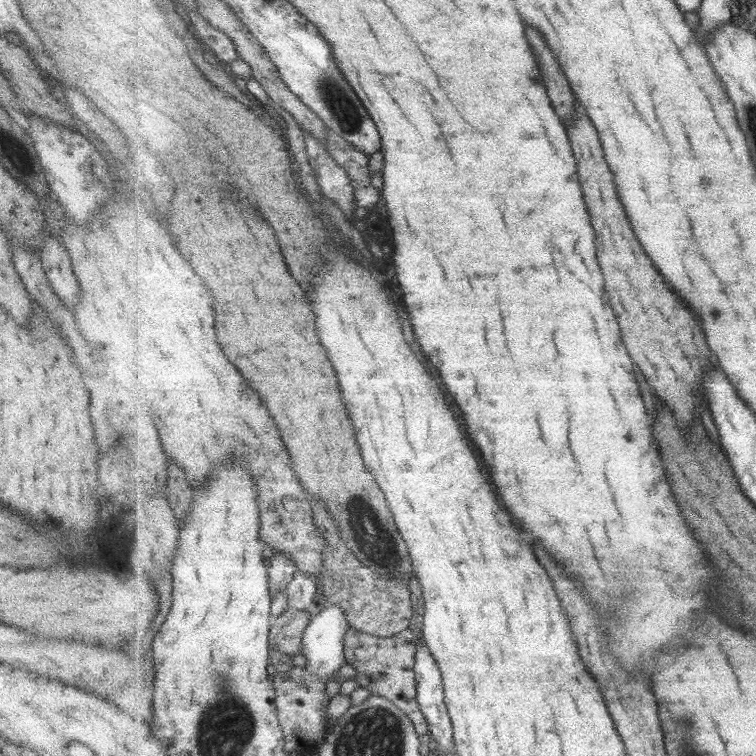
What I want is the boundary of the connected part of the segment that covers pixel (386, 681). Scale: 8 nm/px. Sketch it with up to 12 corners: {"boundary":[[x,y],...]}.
{"boundary":[[349,628],[358,686],[391,700],[429,735],[418,702],[415,633]]}

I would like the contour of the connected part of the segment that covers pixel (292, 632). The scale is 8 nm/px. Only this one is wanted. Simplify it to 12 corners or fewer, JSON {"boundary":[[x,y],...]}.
{"boundary":[[289,607],[272,617],[272,650],[289,656],[304,652],[312,617]]}

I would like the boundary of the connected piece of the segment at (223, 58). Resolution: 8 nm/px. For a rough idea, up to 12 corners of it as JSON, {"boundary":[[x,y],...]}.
{"boundary":[[183,5],[191,30],[223,66],[240,58],[227,34]]}

